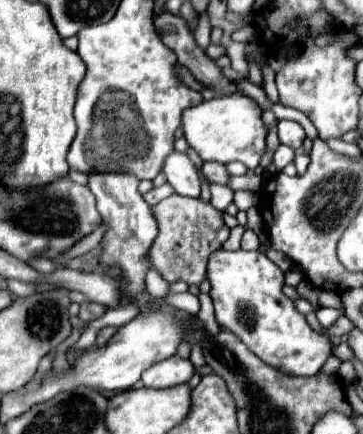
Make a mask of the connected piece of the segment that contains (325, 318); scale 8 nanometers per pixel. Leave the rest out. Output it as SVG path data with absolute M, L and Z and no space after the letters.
M343 307L341 309L319 309L317 311L317 319L319 319L319 323L323 325L323 327L331 327L339 317L343 315Z

